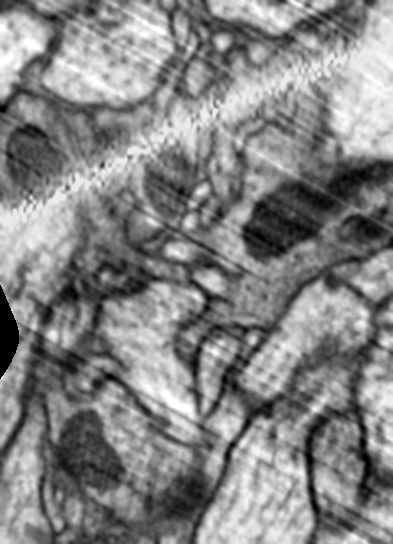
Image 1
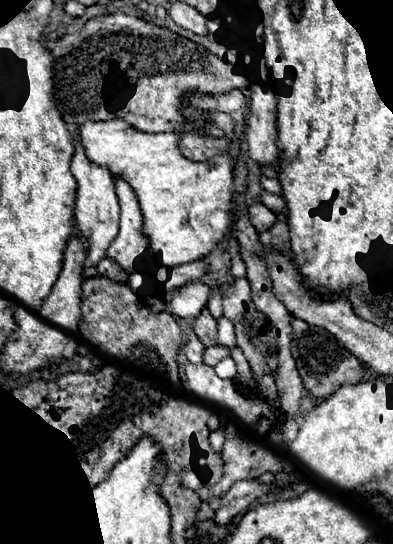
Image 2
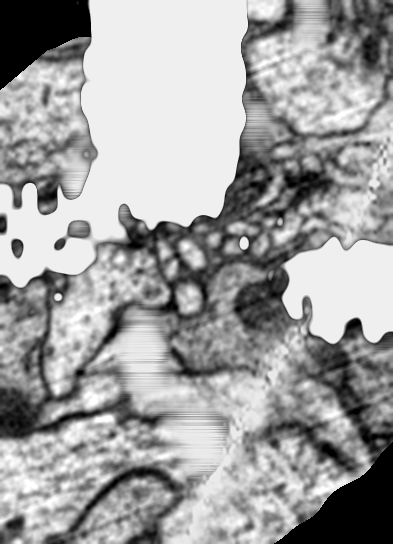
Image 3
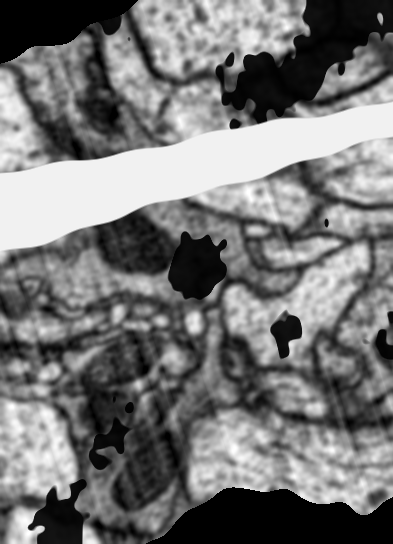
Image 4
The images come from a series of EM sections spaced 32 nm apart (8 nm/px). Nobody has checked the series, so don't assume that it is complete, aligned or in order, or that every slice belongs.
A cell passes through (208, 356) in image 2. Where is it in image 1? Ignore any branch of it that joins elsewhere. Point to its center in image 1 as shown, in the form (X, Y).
(203, 191)

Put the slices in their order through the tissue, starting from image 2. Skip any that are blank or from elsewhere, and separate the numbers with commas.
2, 3, 1, 4

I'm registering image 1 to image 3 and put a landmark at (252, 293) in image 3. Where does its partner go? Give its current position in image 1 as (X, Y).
(254, 230)

